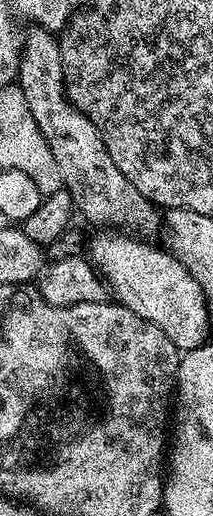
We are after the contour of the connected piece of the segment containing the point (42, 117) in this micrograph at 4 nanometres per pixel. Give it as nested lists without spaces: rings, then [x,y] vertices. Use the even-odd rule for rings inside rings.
[[[30,28],[25,31],[24,41],[22,43],[22,59],[18,65],[18,76],[16,79],[16,85],[19,86],[24,92],[24,100],[28,100],[28,109],[32,111],[32,116],[36,120],[36,124],[40,128],[40,132],[44,136],[44,140],[48,144],[48,148],[52,148],[52,160],[56,160],[56,168],[60,168],[60,176],[62,177],[62,184],[65,189],[69,190],[72,200],[74,201],[77,213],[83,214],[90,222],[99,222],[99,227],[102,228],[121,228],[126,232],[133,232],[138,236],[154,236],[158,230],[160,230],[160,214],[156,209],[153,202],[146,198],[139,192],[128,179],[124,176],[121,165],[116,161],[115,155],[110,153],[110,150],[106,147],[106,140],[101,130],[99,130],[97,124],[92,120],[88,120],[88,116],[84,116],[84,112],[80,112],[70,102],[66,96],[66,85],[64,84],[64,68],[62,67],[62,47],[59,39],[55,37],[51,31],[43,30],[41,28]]]

